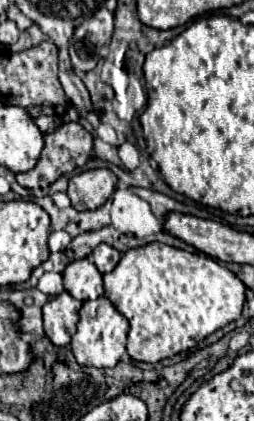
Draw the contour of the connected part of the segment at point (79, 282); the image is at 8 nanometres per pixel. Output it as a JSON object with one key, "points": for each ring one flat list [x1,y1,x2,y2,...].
{"points":[[80,259,64,269,64,289,78,301,96,299,104,295,102,275,90,259]]}

